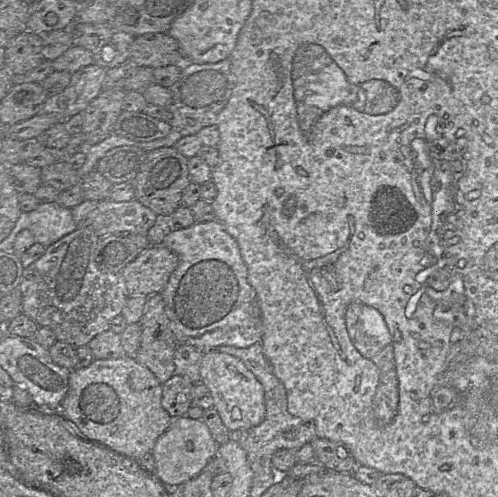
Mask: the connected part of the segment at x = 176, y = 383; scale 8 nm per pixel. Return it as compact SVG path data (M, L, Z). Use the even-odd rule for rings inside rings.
M175 373L162 385L162 407L171 418L186 415L191 406L193 383L182 375Z

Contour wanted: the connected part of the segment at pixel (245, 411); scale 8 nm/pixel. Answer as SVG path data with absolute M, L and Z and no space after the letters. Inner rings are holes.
M215 349L204 353L200 364L200 382L208 388L213 407L228 431L251 429L265 419L263 386L238 358Z

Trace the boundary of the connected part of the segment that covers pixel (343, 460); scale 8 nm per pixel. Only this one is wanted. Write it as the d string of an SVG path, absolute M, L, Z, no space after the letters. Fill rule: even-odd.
M316 437L310 444L315 452L316 461L326 470L353 474L360 466L350 450L340 442Z

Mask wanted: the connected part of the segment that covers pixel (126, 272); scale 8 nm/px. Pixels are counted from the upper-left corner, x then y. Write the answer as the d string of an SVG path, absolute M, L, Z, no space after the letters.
M149 246L121 271L128 297L160 293L178 264L177 254L167 247Z

